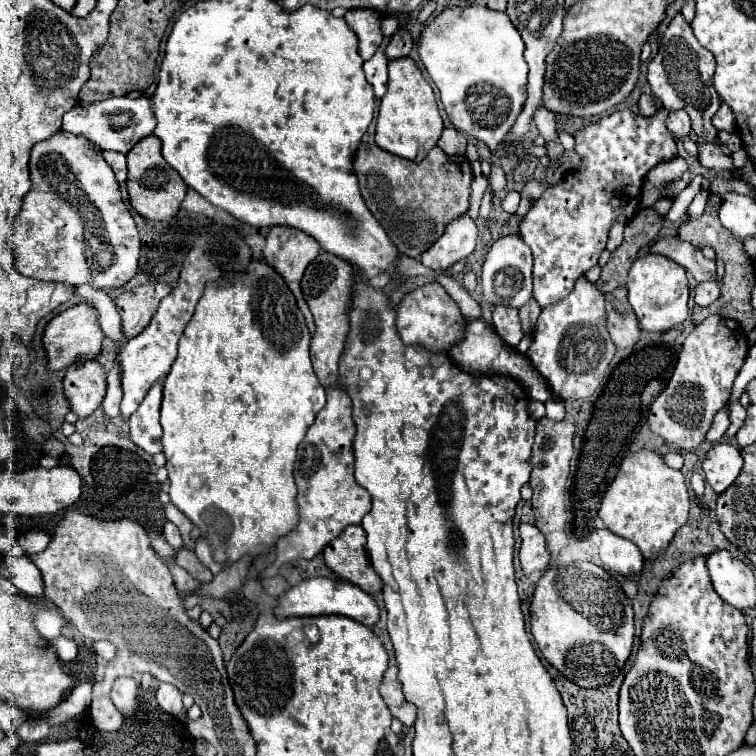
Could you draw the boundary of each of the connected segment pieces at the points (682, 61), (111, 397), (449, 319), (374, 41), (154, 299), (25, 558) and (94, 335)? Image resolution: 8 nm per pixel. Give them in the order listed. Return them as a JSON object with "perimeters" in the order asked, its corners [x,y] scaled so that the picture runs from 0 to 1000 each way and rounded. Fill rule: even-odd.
{"perimeters":[[[[896,19],[874,50],[874,63],[869,74],[858,82],[856,106],[861,111],[866,130],[903,130],[903,146],[914,153],[914,164],[919,164],[919,177],[925,180],[927,217],[933,222],[943,222],[951,228],[972,228],[967,206],[959,206],[954,196],[943,190],[948,172],[940,167],[940,153],[954,140],[954,132],[943,116],[943,93],[946,93],[943,71],[922,56],[922,50],[914,42],[914,32],[906,29],[903,19]]],[[[155,479],[142,497],[142,505],[144,505],[144,516],[136,529],[136,545],[144,553],[155,553],[157,550],[157,487],[155,487]]],[[[567,373],[565,378],[546,381],[538,386],[522,407],[525,439],[536,455],[557,455],[573,468],[591,468],[597,458],[615,447],[615,429],[604,399],[591,389],[581,373]]],[[[480,11],[462,13],[456,19],[456,29],[475,50],[475,71],[478,71],[478,77],[488,79],[496,71],[496,66],[501,63],[501,58],[507,56],[501,16],[480,13]]],[[[200,373],[181,378],[171,386],[163,386],[152,394],[155,410],[163,423],[163,437],[171,447],[181,444],[202,421],[210,399],[226,386],[224,376],[216,373]]],[[[38,733],[17,738],[9,743],[9,765],[22,775],[25,783],[36,788],[57,786],[57,767],[52,751],[44,746]]],[[[107,399],[91,410],[83,410],[70,423],[62,426],[54,452],[60,460],[65,489],[83,489],[99,479],[126,476],[128,468],[134,466],[134,452],[136,452],[136,439],[128,426],[128,413],[120,407],[120,402],[112,402],[112,399]]]]}

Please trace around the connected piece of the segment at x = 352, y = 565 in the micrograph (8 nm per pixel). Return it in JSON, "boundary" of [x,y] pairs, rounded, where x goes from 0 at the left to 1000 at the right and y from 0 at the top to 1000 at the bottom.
{"boundary":[[[459,696],[448,712],[440,712],[430,722],[430,746],[454,767],[475,775],[485,786],[496,788],[504,783],[504,765],[488,746],[483,728],[483,701],[478,696]]]}

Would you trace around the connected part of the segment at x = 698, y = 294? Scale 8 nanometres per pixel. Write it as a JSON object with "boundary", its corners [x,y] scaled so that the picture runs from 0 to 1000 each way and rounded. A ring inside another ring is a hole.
{"boundary":[[[927,373],[919,381],[919,402],[925,405],[938,405],[951,394],[951,378],[948,373]]]}

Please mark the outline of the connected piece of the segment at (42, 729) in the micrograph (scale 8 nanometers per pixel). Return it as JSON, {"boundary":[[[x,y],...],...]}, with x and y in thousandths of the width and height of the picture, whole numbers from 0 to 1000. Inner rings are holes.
{"boundary":[[[33,952],[22,966],[20,971],[33,979],[33,981],[54,981],[62,976],[65,971],[65,958],[60,952]]]}

